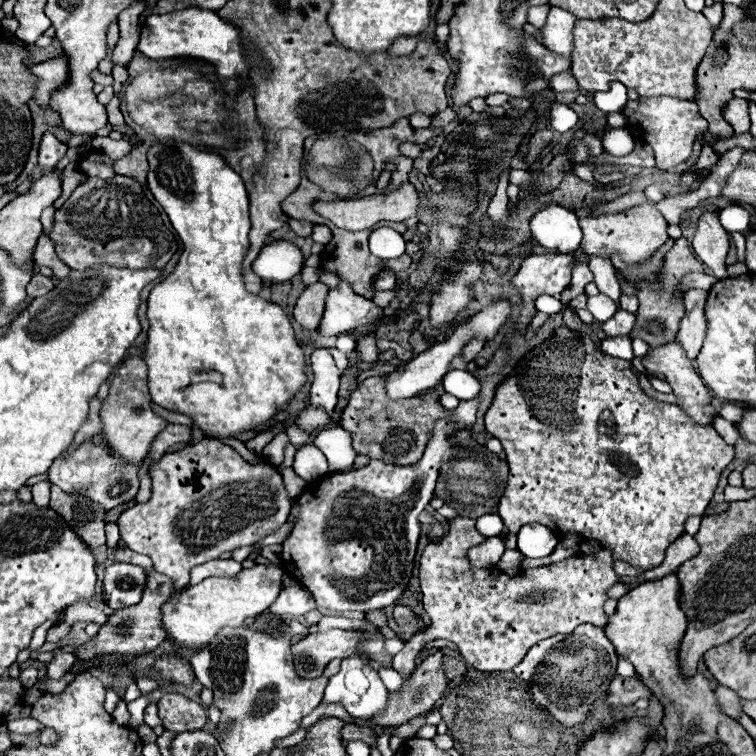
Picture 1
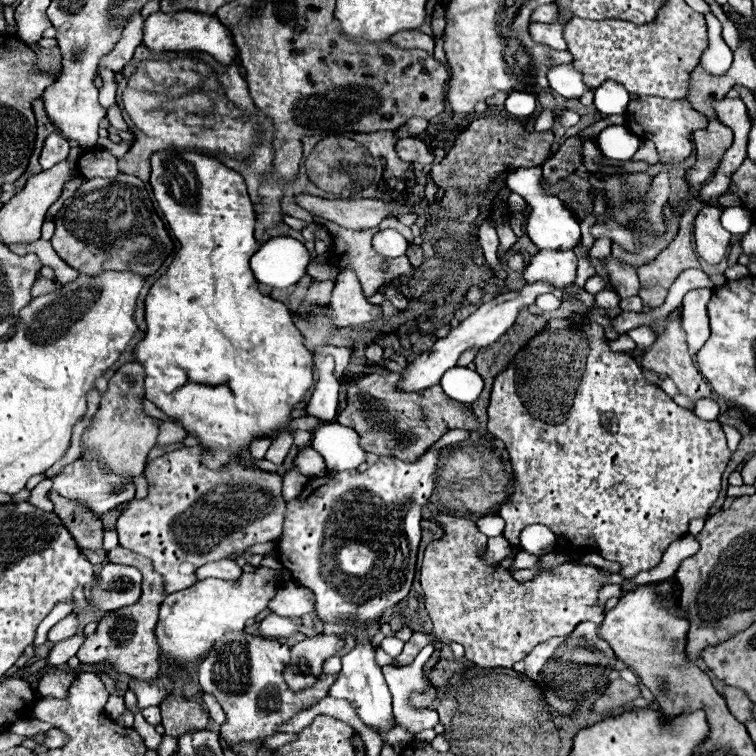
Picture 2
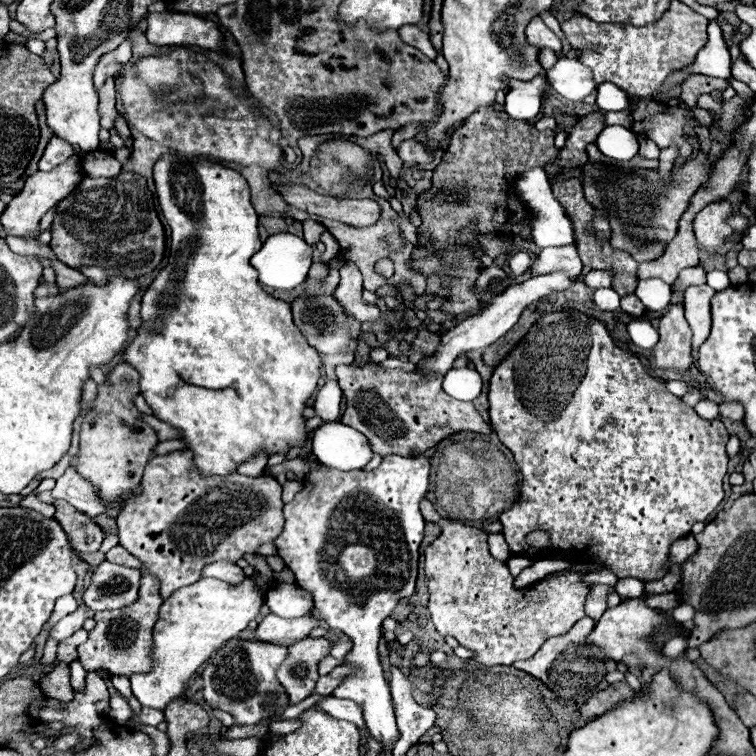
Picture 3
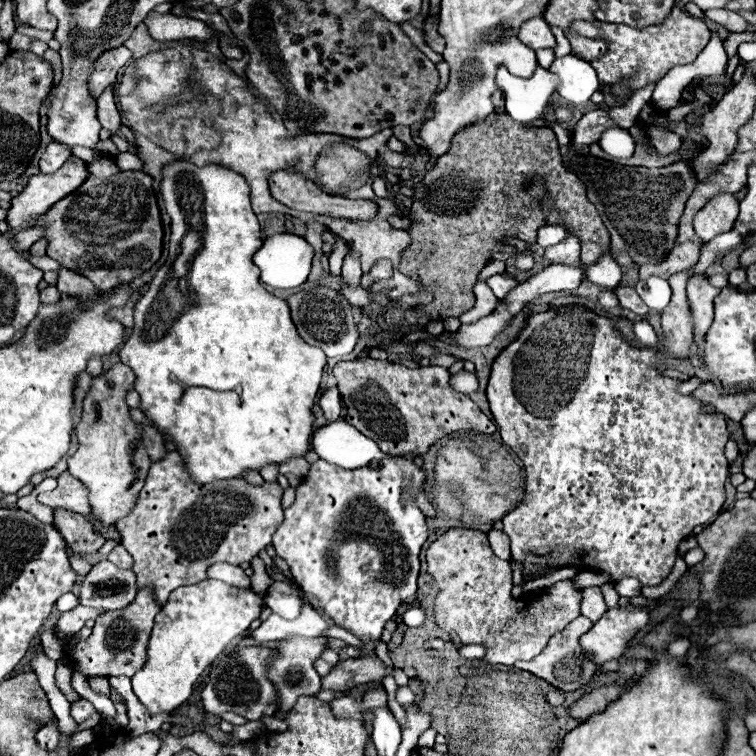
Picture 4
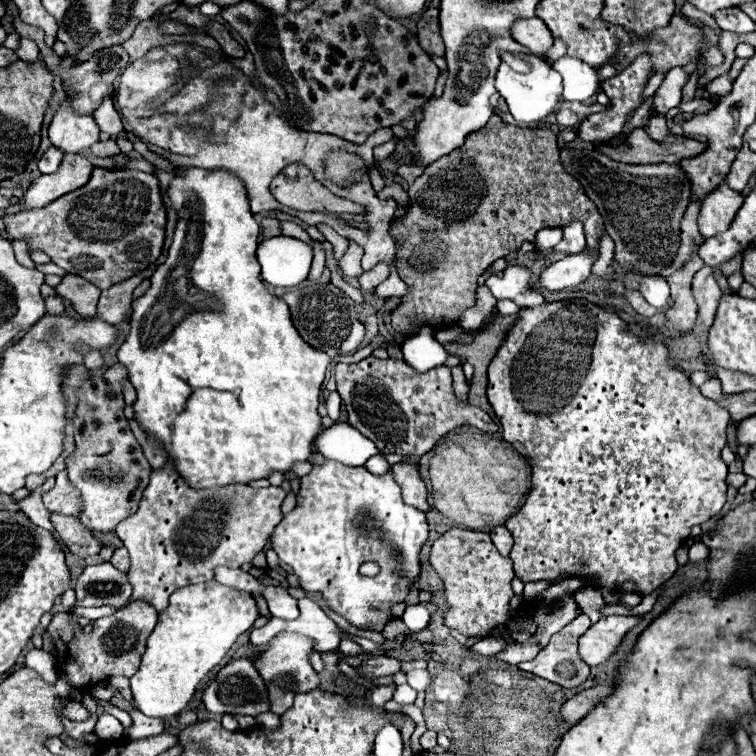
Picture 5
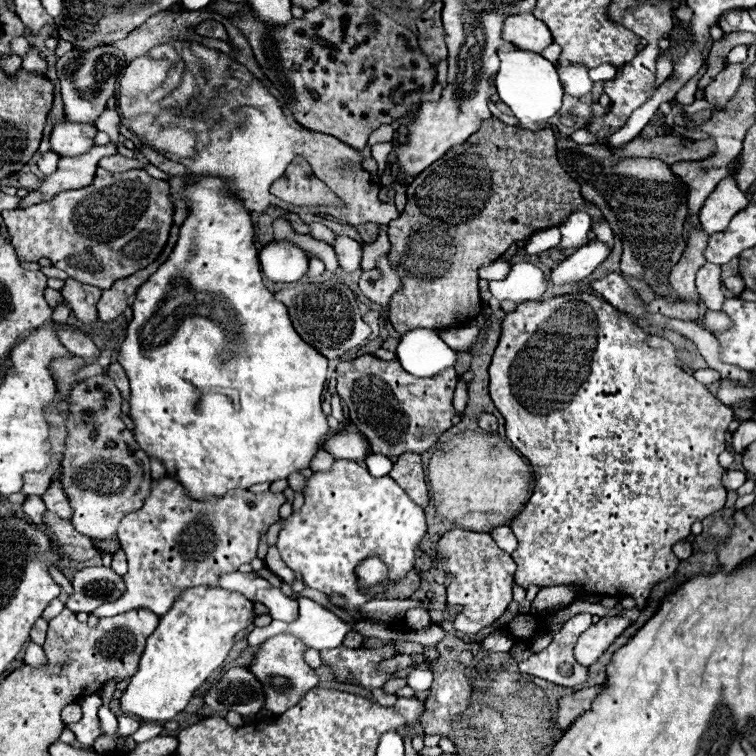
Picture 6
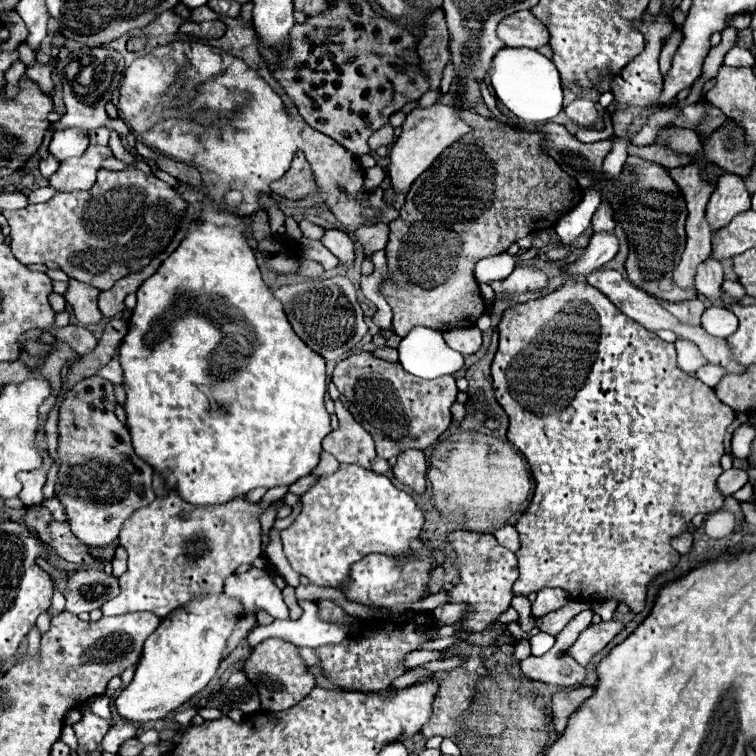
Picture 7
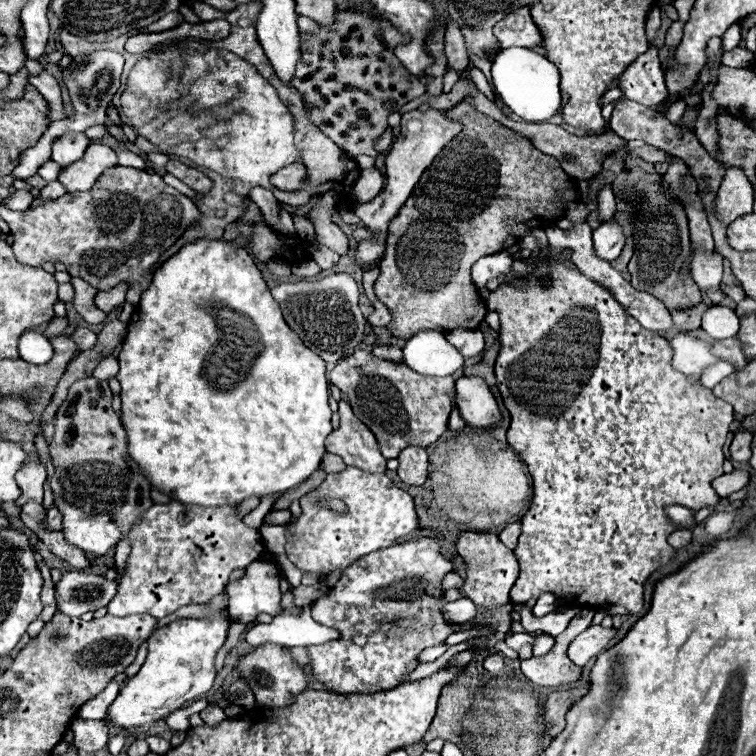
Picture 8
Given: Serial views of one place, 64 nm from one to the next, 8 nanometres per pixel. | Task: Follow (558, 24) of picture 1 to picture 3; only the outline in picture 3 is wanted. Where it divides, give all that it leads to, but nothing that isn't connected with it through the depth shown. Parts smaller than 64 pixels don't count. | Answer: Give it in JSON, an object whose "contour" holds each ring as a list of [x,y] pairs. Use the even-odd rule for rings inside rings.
{"contour":[[[534,16],[528,26],[526,26],[526,40],[530,46],[536,48],[550,48],[554,52],[558,52],[562,48],[560,38],[542,22],[540,16]]]}

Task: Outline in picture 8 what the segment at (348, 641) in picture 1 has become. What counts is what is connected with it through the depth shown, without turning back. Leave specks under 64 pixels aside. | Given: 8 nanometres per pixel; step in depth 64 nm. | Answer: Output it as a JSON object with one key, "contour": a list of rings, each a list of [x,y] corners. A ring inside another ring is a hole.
{"contour":[[[274,644],[258,646],[254,652],[250,652],[246,656],[240,656],[236,660],[234,670],[236,670],[238,678],[242,678],[250,684],[252,692],[256,694],[256,704],[258,706],[282,708],[288,702],[292,702],[298,696],[298,692],[308,688],[302,668],[298,664],[294,664],[294,660],[290,658],[288,648],[284,648],[284,646],[274,646]]]}

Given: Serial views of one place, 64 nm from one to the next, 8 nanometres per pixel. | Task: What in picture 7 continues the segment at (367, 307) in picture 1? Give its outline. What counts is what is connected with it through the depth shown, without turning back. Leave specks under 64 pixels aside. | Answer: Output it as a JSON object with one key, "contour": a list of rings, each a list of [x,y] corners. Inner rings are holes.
{"contour":[[[324,230],[324,236],[320,240],[334,256],[340,258],[340,262],[344,262],[346,266],[352,266],[354,262],[354,244],[352,238],[342,232],[342,230]]]}

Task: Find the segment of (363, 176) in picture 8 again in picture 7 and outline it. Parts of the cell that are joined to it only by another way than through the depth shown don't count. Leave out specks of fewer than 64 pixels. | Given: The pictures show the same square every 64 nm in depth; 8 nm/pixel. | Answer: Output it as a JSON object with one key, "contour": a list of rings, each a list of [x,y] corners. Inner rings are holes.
{"contour":[[[380,166],[368,168],[368,170],[366,170],[366,174],[364,174],[362,190],[364,190],[366,194],[370,194],[370,192],[374,192],[374,190],[382,184],[382,180],[384,180],[384,170],[382,170]]]}

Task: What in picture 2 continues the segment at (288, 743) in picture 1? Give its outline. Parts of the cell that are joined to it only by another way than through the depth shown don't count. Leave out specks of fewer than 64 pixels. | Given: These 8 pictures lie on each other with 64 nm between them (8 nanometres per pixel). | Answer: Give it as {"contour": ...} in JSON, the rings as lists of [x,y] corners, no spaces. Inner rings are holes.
{"contour":[[[297,732],[277,733],[266,739],[265,746],[270,750],[275,750],[276,748],[279,748],[280,746],[283,746],[284,744],[288,742],[294,741],[297,738],[297,736],[298,736]]]}

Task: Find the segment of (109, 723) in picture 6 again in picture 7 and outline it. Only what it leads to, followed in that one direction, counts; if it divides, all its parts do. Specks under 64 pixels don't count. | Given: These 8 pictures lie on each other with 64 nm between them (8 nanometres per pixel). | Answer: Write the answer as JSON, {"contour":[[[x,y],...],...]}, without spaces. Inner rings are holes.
{"contour":[[[100,694],[92,704],[88,704],[88,708],[90,708],[92,714],[96,714],[96,716],[100,716],[100,718],[104,718],[104,720],[110,720],[110,718],[112,718],[112,712],[110,712],[110,700],[112,700],[112,696]]]}

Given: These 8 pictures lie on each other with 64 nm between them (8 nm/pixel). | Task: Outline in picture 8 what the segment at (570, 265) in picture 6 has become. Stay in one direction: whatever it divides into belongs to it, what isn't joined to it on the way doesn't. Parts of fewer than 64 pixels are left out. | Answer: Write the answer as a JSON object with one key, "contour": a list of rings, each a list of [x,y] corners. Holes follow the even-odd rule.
{"contour":[[[616,214],[600,228],[594,230],[594,250],[596,250],[596,256],[602,260],[618,258],[624,244],[626,244],[626,236],[622,232],[622,224],[618,222]]]}

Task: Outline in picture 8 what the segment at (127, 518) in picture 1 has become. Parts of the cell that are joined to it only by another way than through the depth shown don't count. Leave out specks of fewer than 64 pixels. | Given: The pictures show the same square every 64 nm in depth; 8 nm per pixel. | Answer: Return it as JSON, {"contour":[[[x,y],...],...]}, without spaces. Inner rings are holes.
{"contour":[[[170,500],[170,504],[154,504],[146,514],[142,514],[142,522],[138,524],[138,528],[130,530],[130,536],[124,536],[132,542],[132,552],[130,552],[130,558],[128,558],[128,564],[126,564],[126,574],[118,586],[118,594],[112,598],[112,602],[108,604],[108,614],[112,616],[132,616],[132,614],[150,614],[154,616],[156,620],[164,618],[164,616],[170,616],[174,614],[178,608],[182,606],[188,606],[188,604],[204,604],[208,602],[212,596],[224,592],[226,584],[228,584],[228,576],[232,574],[232,570],[236,568],[246,568],[250,562],[258,560],[260,552],[264,550],[264,544],[262,544],[262,538],[260,538],[260,532],[258,528],[248,528],[242,524],[242,518],[236,514],[236,506],[220,506],[220,508],[204,508],[204,506],[188,506],[188,504],[180,504],[176,500]]]}

